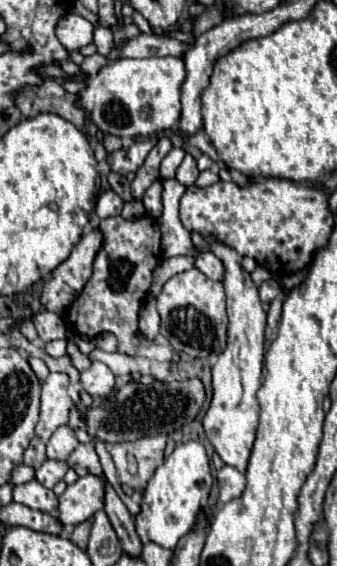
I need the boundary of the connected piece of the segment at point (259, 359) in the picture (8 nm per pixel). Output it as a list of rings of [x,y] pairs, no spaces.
[[[211,243],[211,251],[223,261],[225,265],[225,293],[227,293],[227,315],[229,315],[229,329],[227,329],[227,347],[219,355],[217,363],[213,365],[213,399],[203,419],[205,433],[219,453],[219,457],[235,467],[239,473],[245,473],[255,433],[259,421],[259,403],[257,391],[263,383],[263,351],[265,351],[265,323],[267,315],[261,307],[257,287],[253,285],[247,271],[241,271],[241,257],[223,243]]]

